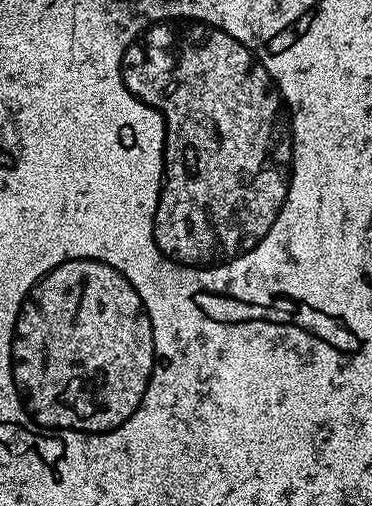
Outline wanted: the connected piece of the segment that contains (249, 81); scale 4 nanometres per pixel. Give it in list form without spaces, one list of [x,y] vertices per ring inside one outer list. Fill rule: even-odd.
[[[168,20],[147,27],[121,55],[121,69],[123,83],[132,96],[153,107],[167,123],[165,177],[155,213],[159,251],[174,262],[199,268],[199,258],[195,258],[199,250],[236,250],[238,254],[252,250],[259,243],[255,239],[255,210],[263,202],[255,202],[255,182],[251,182],[251,194],[247,194],[247,186],[239,186],[239,178],[259,174],[255,150],[291,150],[289,114],[267,69],[224,30],[190,20]],[[243,214],[251,214],[251,222],[239,222]],[[243,234],[251,234],[251,238],[243,242]]]

